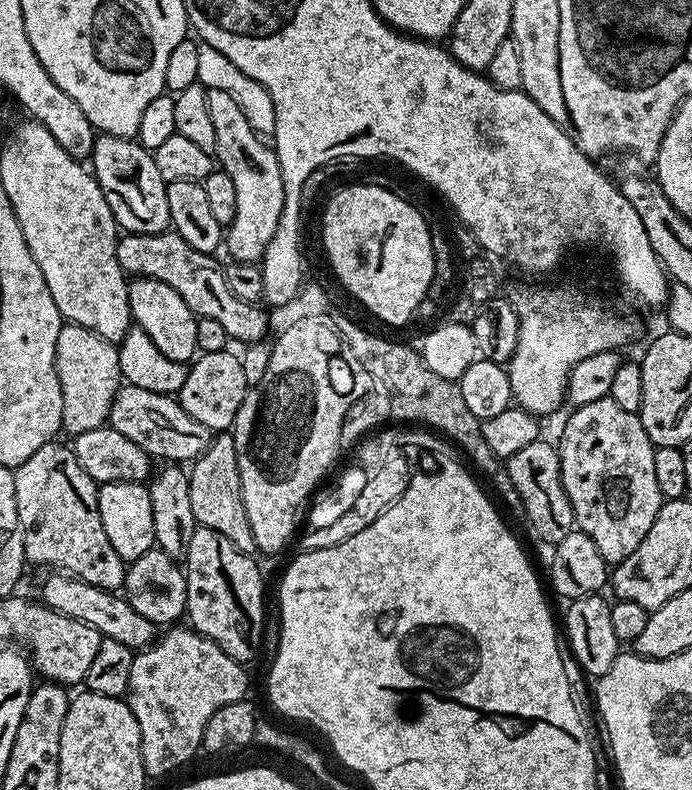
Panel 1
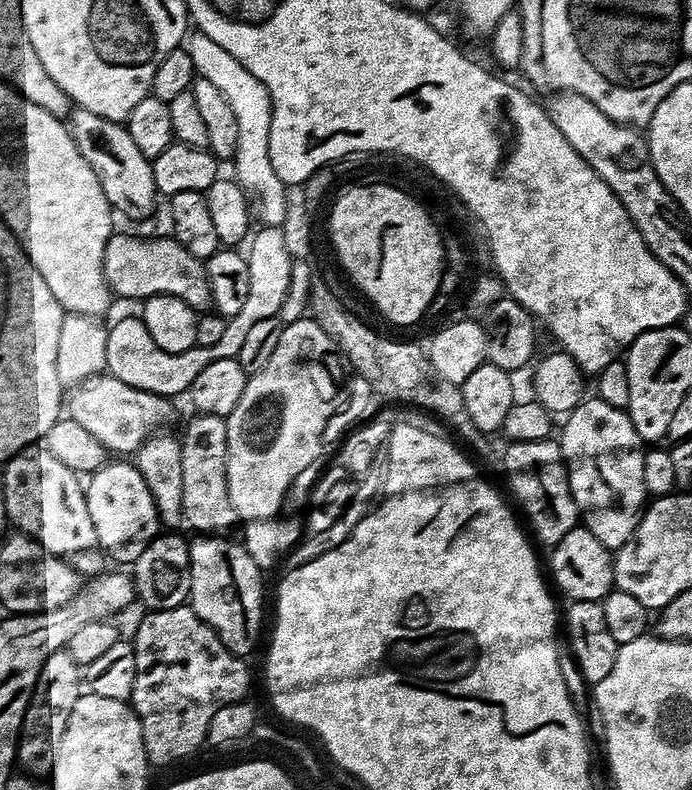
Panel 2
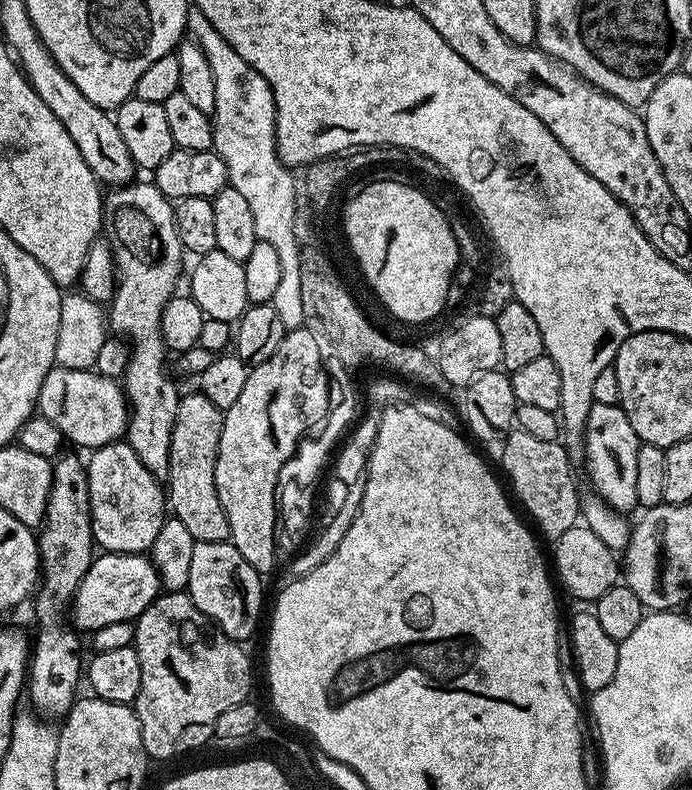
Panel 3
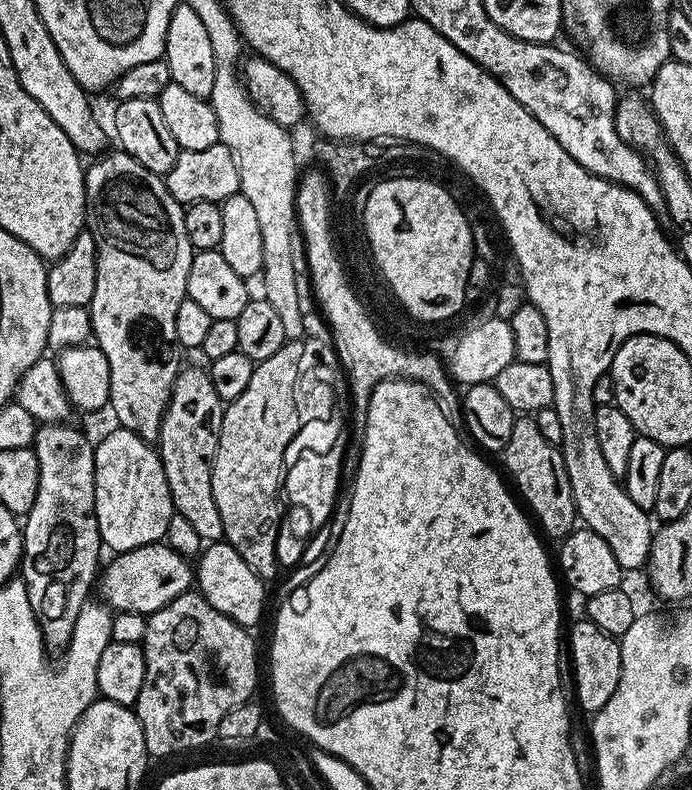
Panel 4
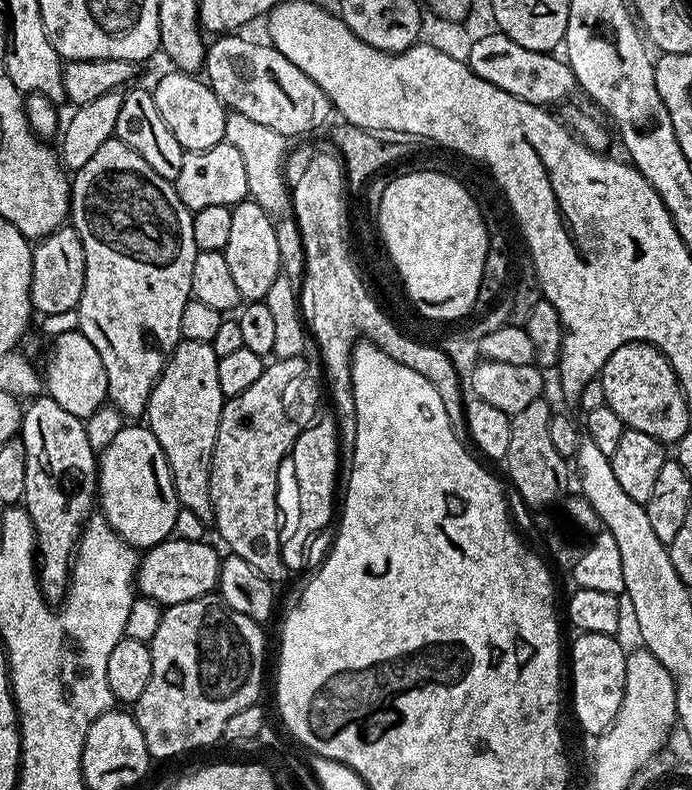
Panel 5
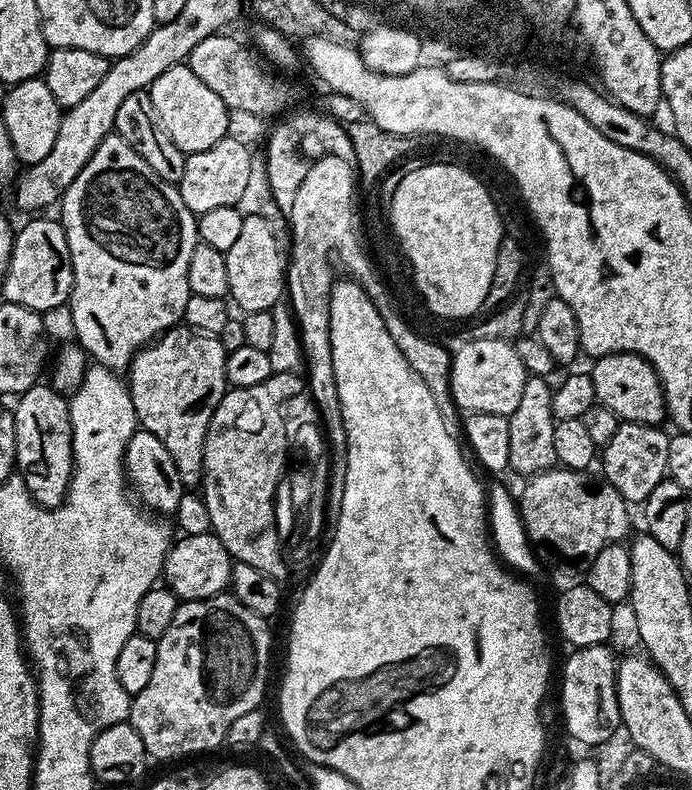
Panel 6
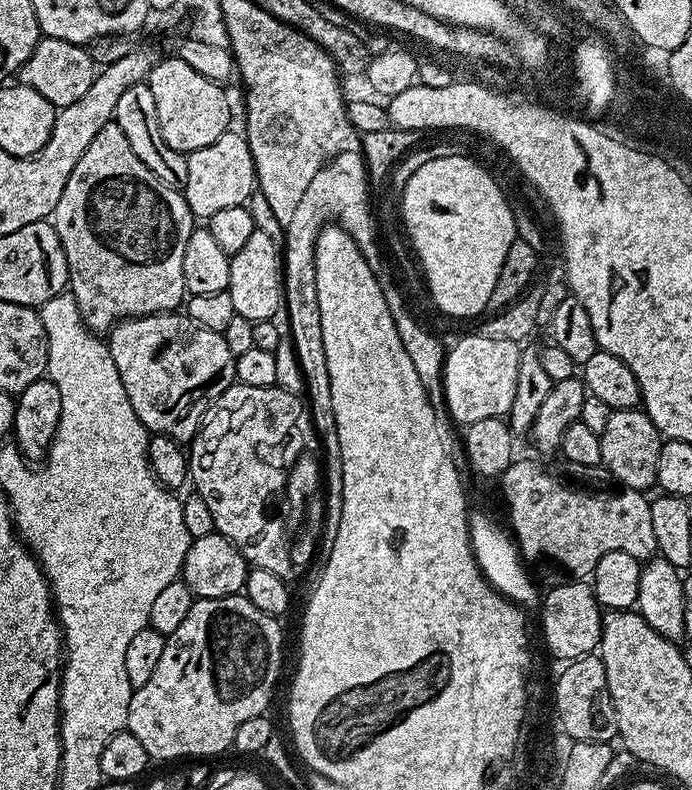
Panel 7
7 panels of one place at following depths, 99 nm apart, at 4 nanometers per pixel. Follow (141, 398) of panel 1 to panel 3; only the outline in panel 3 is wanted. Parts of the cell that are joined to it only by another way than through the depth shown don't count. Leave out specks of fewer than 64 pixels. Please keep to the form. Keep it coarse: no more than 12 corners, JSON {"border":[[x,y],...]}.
{"border":[[54,366],[39,415],[95,450],[128,431],[128,401],[96,370]]}

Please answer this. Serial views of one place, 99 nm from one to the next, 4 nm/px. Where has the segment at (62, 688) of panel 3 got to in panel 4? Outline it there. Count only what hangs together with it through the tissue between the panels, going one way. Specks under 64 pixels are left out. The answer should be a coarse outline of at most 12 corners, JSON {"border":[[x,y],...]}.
{"border":[[40,424],[19,575],[49,653],[102,568],[93,441]]}

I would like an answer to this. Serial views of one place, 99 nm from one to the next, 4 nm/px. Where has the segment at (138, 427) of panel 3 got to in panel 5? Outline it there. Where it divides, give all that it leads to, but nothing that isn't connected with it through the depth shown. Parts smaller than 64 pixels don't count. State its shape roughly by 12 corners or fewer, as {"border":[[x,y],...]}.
{"border":[[118,139],[70,180],[74,320],[124,418],[182,339],[192,211]]}

